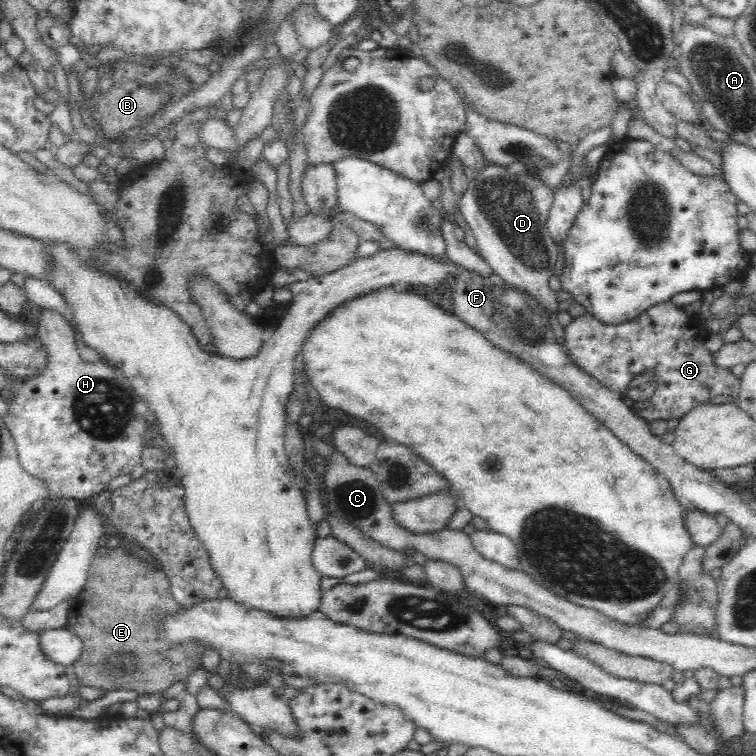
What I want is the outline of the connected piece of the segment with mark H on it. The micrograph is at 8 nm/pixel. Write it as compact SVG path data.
M40 307L37 337L48 355L46 368L25 380L9 402L3 419L16 441L18 461L30 475L46 481L49 497L86 502L104 491L112 478L130 474L136 464L141 464L141 452L146 446L143 436L151 424L145 419L147 404L134 392L130 381L106 363L84 361L76 349L75 336L62 313Z

